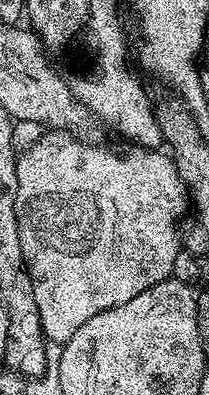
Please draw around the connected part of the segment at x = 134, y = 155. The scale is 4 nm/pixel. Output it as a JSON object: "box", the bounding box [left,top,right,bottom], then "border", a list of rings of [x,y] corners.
{"box":[16,131,188,343],"border":[[[48,131],[38,143],[20,153],[16,167],[16,223],[20,231],[20,247],[26,260],[26,270],[32,279],[32,287],[36,291],[36,307],[40,307],[40,323],[42,333],[47,342],[65,343],[92,319],[92,315],[100,315],[100,311],[108,311],[112,307],[120,307],[120,303],[128,303],[128,299],[136,299],[140,291],[148,291],[156,283],[167,280],[172,274],[172,263],[176,263],[176,255],[180,252],[180,225],[178,220],[188,213],[188,194],[186,184],[176,169],[173,158],[158,149],[130,147],[127,153],[117,153],[114,149],[105,149],[102,145],[89,145],[81,141],[78,135],[70,131]]]}

